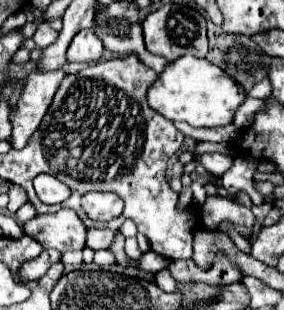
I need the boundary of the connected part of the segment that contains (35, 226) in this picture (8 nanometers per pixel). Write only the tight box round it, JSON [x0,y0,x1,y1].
[23,209,87,251]

